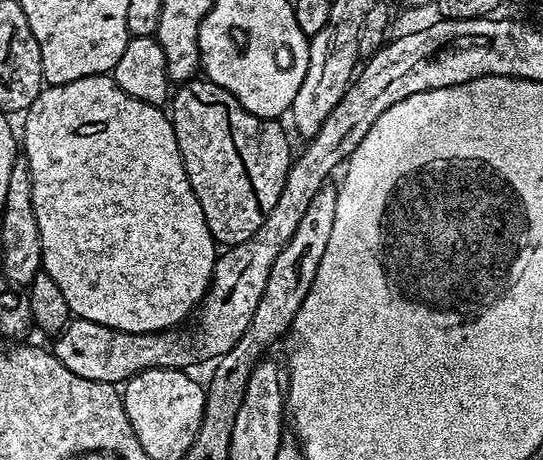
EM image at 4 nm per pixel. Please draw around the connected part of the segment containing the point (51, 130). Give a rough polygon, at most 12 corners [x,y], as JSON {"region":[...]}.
{"region":[[98,73],[21,153],[76,318],[171,331],[217,242],[172,118]]}

